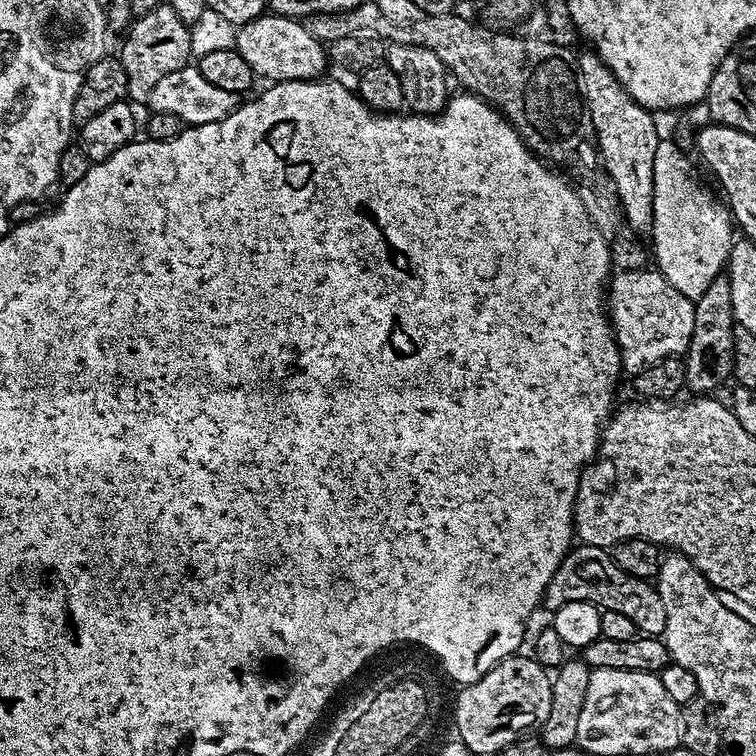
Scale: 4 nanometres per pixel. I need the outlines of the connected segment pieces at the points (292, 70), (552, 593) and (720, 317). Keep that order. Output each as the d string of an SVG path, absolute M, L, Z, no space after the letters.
M265 14L249 24L235 29L234 47L242 58L246 58L250 70L257 77L265 76L268 82L281 80L314 80L325 75L324 67L329 67L329 53L325 45L299 19L291 16Z
M589 544L569 548L558 570L554 570L542 599L543 607L548 607L548 610L566 606L566 602L590 602L601 610L618 610L618 614L626 614L626 618L634 622L637 633L663 637L666 606L656 592L655 583L626 574L626 570L618 567L605 549Z
M721 274L706 286L702 298L694 301L694 334L690 334L690 346L682 356L684 383L692 394L712 394L715 388L732 376L734 330L738 327L734 316L733 299L730 298L730 282Z

